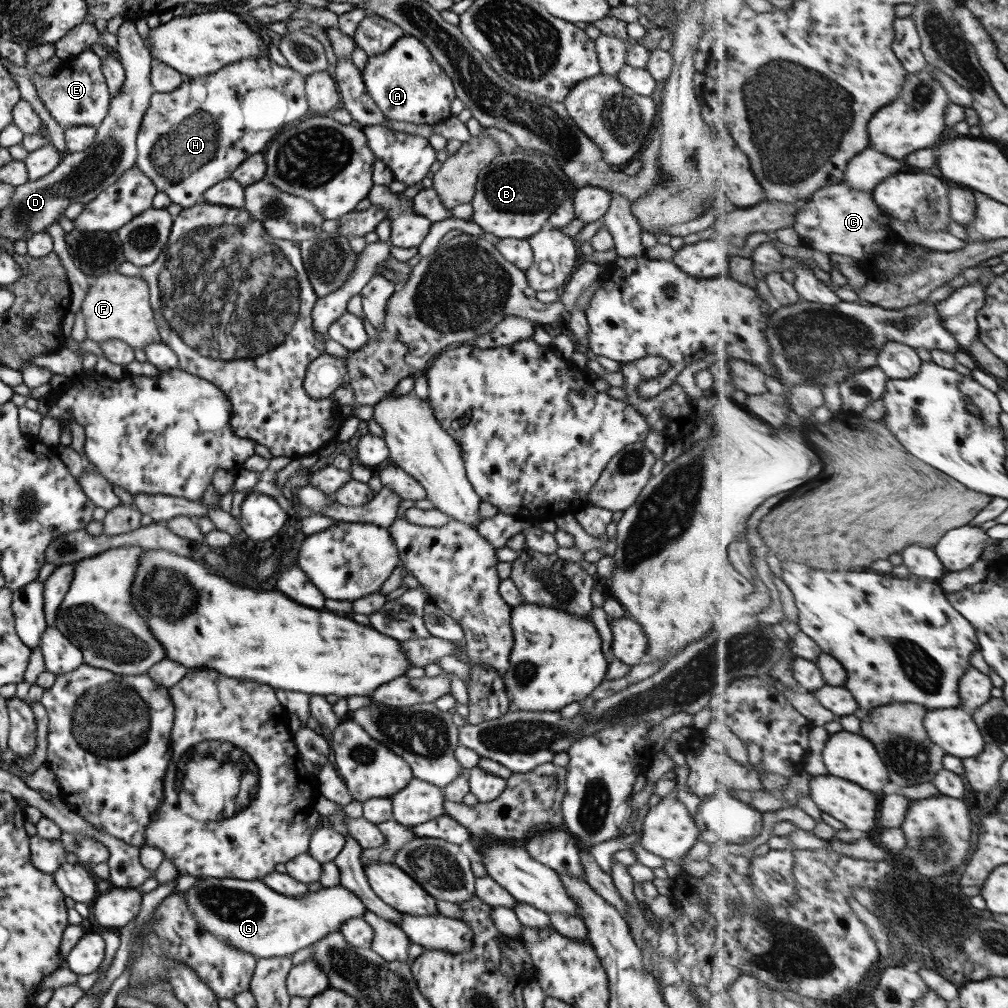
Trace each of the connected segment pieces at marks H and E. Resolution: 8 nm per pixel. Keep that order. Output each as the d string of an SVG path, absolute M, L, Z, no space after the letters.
M261 53L246 60L227 64L211 75L190 77L173 92L153 92L136 134L135 166L173 204L191 208L202 202L201 193L213 184L229 178L239 163L249 155L261 152L268 142L283 128L292 126L308 106L304 95L304 78L297 71L278 66L269 53Z
M90 48L64 61L56 74L41 76L31 70L29 80L44 108L63 130L75 125L96 127L107 114L111 94L100 71L100 59Z

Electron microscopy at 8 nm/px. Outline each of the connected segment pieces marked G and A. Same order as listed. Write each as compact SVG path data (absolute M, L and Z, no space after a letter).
M198 878L183 892L183 900L197 924L207 932L257 959L290 957L327 933L337 931L345 920L359 918L366 911L361 900L340 885L295 898L275 892L259 880L231 878Z
M400 36L389 50L377 55L368 57L360 73L367 94L385 119L436 125L451 115L449 104L456 98L452 82L433 61L421 40Z

